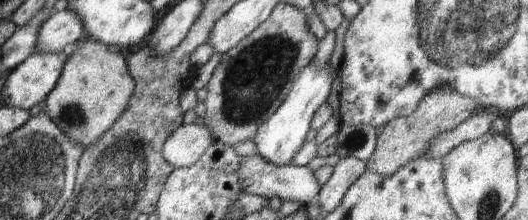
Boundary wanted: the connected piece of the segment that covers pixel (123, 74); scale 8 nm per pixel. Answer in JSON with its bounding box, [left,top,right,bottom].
[44,35,134,150]

